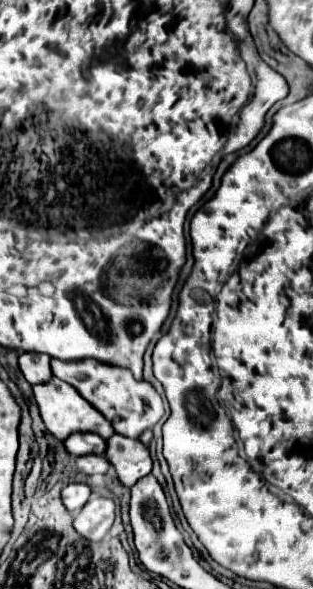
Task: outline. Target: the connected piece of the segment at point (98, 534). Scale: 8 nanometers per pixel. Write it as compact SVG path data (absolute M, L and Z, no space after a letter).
M106 497L90 499L74 517L74 529L88 541L102 541L114 523L114 501Z

